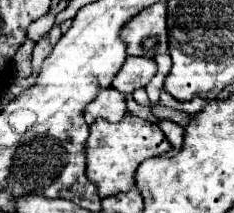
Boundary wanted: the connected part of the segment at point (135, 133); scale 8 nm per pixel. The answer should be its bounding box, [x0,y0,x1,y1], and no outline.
[85,116,171,196]

